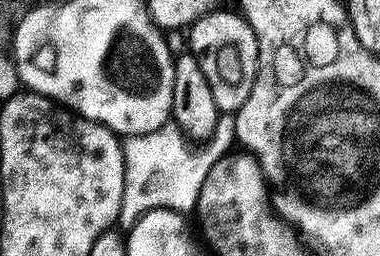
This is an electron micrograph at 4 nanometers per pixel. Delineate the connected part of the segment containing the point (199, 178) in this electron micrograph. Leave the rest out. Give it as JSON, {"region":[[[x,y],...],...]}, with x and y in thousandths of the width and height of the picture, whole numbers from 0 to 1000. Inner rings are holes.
{"region":[[[445,477],[395,523],[339,531],[324,551],[326,754],[316,809],[313,871],[345,883],[408,813],[442,813],[450,828],[495,836],[513,816],[542,680],[550,613],[505,594],[497,535],[461,484]]]}

